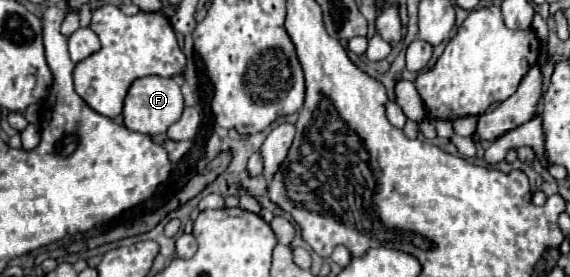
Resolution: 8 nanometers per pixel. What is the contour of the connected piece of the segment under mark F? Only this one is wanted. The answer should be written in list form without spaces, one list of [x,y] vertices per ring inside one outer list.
[[[145,76],[131,84],[125,106],[123,106],[123,118],[125,126],[133,132],[141,134],[165,134],[171,124],[175,124],[183,114],[183,94],[179,84],[173,78],[161,78],[161,76]]]

